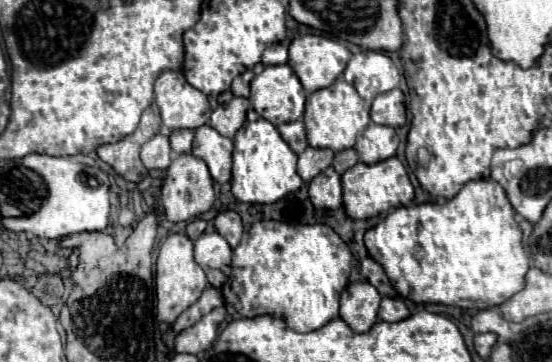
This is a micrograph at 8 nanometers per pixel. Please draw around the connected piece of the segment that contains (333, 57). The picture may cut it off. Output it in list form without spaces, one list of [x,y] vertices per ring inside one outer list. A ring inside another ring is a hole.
[[[316,34],[300,36],[288,48],[288,64],[308,94],[328,88],[344,72],[350,56],[346,46]]]

